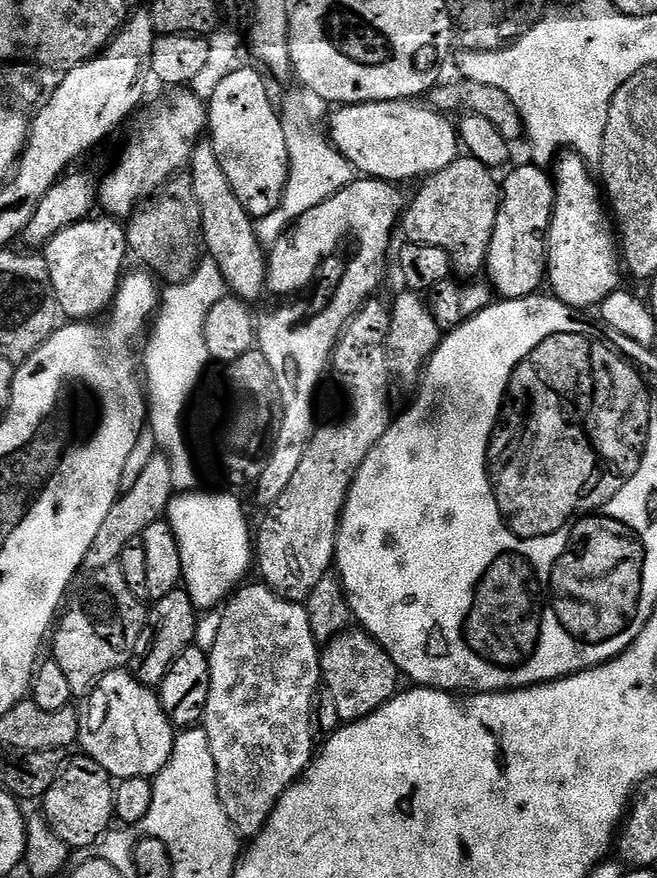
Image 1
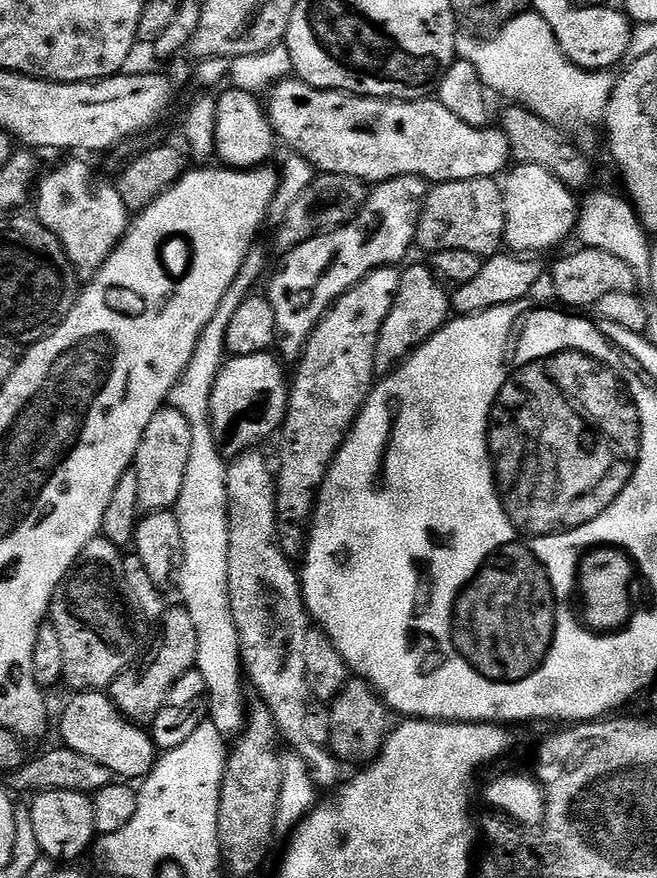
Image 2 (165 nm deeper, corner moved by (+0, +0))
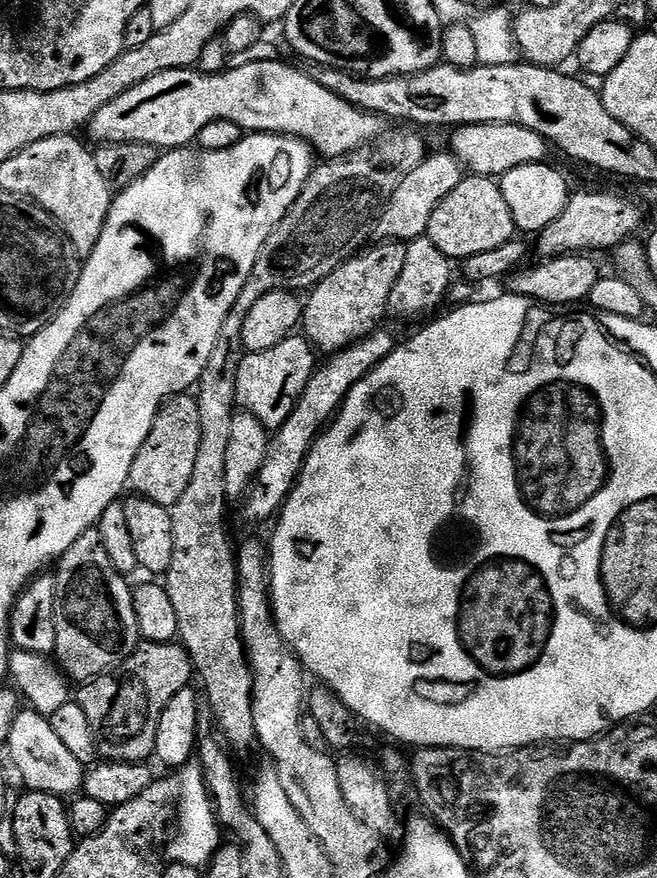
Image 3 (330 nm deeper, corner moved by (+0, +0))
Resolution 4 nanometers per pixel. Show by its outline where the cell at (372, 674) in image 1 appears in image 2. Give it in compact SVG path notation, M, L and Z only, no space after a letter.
M363 678L349 679L348 685L330 704L330 738L327 747L345 765L364 766L379 756L390 731L390 709L380 693Z

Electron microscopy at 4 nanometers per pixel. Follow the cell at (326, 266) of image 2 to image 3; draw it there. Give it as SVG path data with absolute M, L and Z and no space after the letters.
M433 151L424 159L422 166L418 166L418 170L406 177L398 190L394 190L390 202L384 207L384 213L380 215L379 239L384 242L407 242L425 235L430 218L434 210L438 210L442 198L446 198L446 194L450 194L450 190L454 190L465 175L465 169L451 151Z

